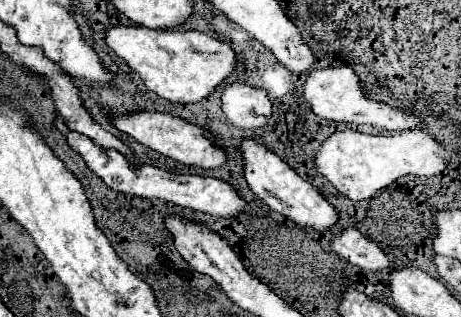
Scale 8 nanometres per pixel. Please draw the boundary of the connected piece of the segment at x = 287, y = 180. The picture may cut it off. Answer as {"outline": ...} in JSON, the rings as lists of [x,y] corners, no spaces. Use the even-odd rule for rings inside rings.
{"outline":[[[244,139],[242,141],[242,153],[244,153],[244,177],[250,185],[250,189],[276,213],[282,213],[284,217],[292,219],[298,225],[310,227],[314,231],[330,231],[336,221],[340,219],[340,213],[328,199],[324,199],[316,187],[312,187],[308,181],[298,177],[294,169],[290,169],[278,155],[268,151],[262,143]]]}

